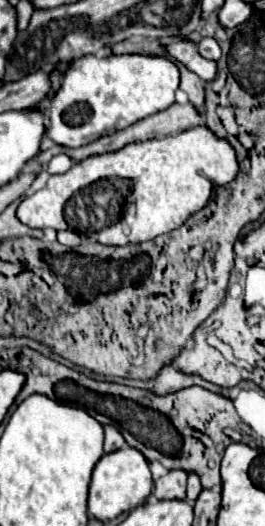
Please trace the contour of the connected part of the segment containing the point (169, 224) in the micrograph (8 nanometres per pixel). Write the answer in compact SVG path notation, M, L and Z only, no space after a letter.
M198 125L194 129L184 129L162 139L148 139L136 145L126 145L116 153L86 157L84 161L74 163L66 173L50 175L44 189L22 199L16 215L24 225L32 229L66 229L68 225L64 221L62 209L76 191L76 185L86 187L88 183L94 183L102 177L128 177L134 181L130 201L124 205L120 221L108 229L102 229L98 237L102 245L140 243L184 225L196 211L208 205L212 199L212 187L224 187L232 183L236 175L238 159L232 145L228 145L224 137L216 137L216 133L212 133L212 129L206 125Z

